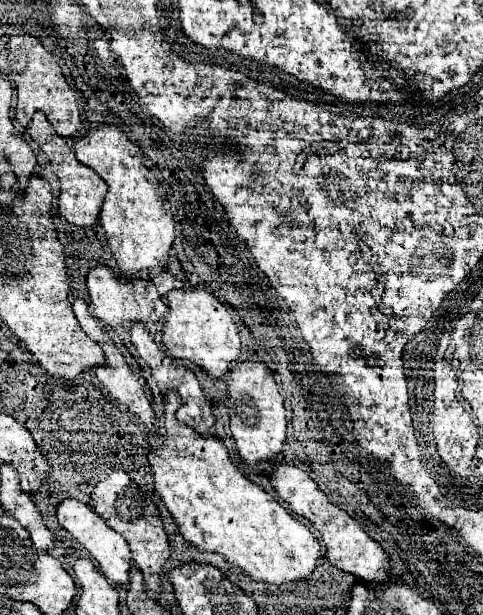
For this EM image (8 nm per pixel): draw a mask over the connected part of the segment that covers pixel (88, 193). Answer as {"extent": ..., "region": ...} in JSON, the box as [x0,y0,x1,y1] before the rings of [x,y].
{"extent":[28,112,108,226],"region":[[[36,112],[32,122],[28,124],[28,134],[30,138],[38,144],[38,148],[50,156],[50,164],[60,180],[60,198],[58,198],[58,210],[60,214],[76,224],[76,226],[92,226],[98,222],[98,214],[100,214],[100,206],[102,206],[102,200],[108,192],[108,184],[94,172],[90,170],[88,166],[80,164],[74,156],[74,152],[70,150],[70,146],[64,142],[64,138],[60,138],[56,134],[56,130],[52,128],[52,124],[46,120],[46,116],[42,112]]]}

